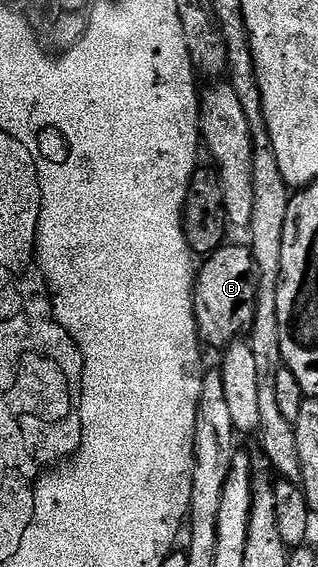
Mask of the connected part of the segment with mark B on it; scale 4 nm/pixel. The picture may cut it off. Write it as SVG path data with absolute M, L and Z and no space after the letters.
M223 243L205 257L194 277L194 317L199 341L219 350L249 333L258 297L258 269L254 266L254 255L245 243L230 243Z

